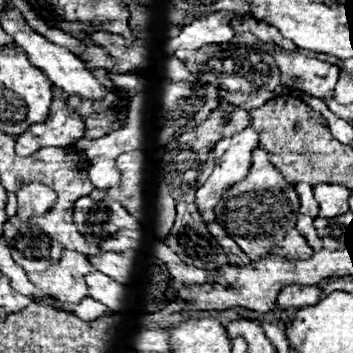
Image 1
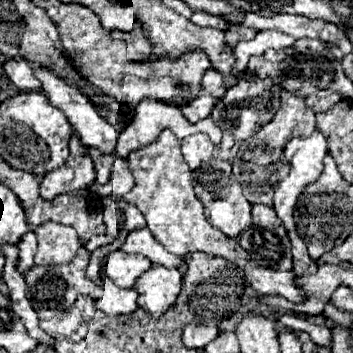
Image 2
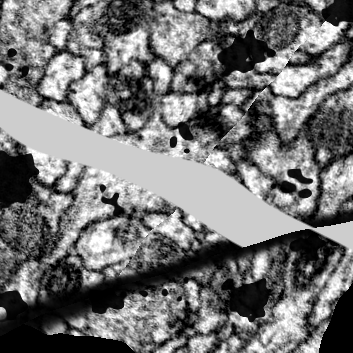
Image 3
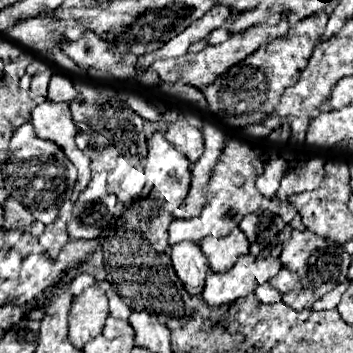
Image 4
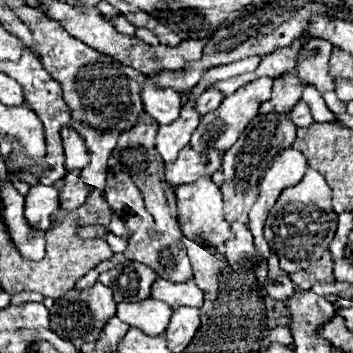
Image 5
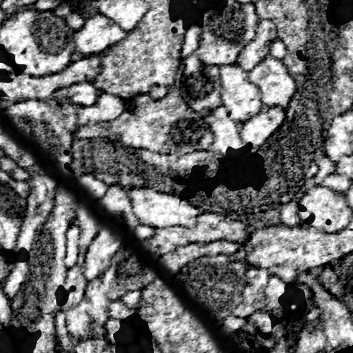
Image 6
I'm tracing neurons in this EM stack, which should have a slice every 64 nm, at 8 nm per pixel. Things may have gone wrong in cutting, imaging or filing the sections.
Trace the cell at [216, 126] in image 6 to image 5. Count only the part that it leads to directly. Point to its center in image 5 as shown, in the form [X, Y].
[176, 296]

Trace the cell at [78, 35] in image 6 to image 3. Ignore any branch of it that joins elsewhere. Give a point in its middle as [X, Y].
[217, 0]

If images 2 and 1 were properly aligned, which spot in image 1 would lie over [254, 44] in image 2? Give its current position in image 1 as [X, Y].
[181, 38]

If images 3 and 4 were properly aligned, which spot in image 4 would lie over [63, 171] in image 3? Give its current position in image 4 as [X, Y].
[186, 245]

